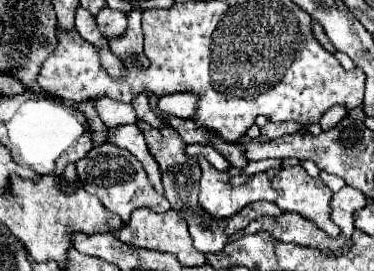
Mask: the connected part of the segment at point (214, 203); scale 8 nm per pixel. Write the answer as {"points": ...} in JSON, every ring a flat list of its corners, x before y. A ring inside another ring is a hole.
{"points":[[204,157,198,159,202,169,200,179,200,207,214,219,230,219,254,201,276,201,278,193,272,189,266,173,256,173,248,183,230,187,230,175,214,169]]}

